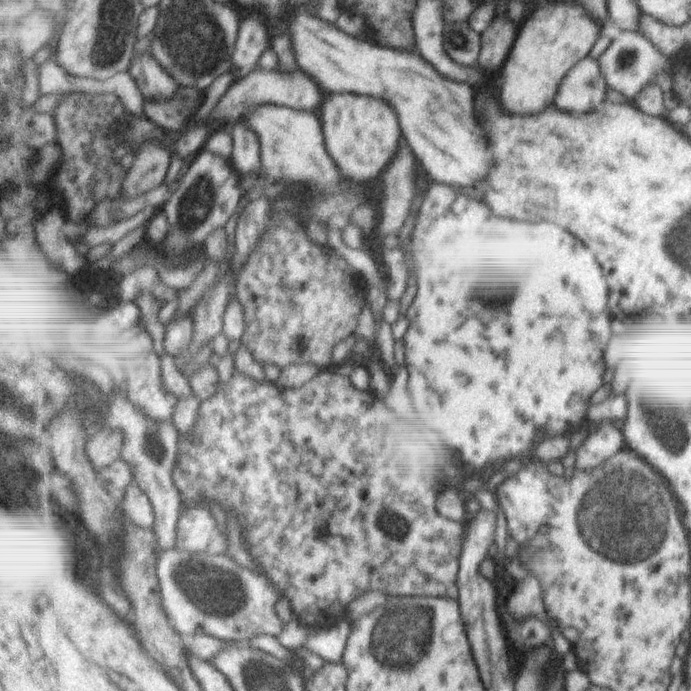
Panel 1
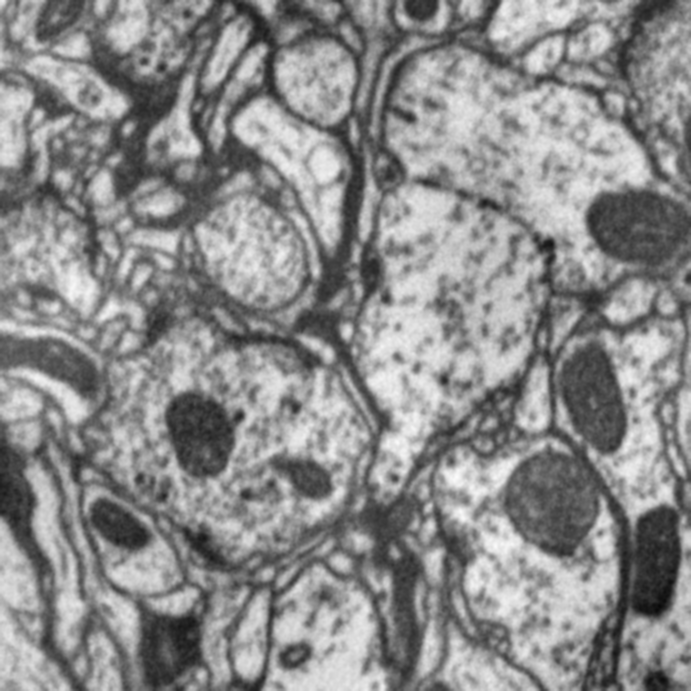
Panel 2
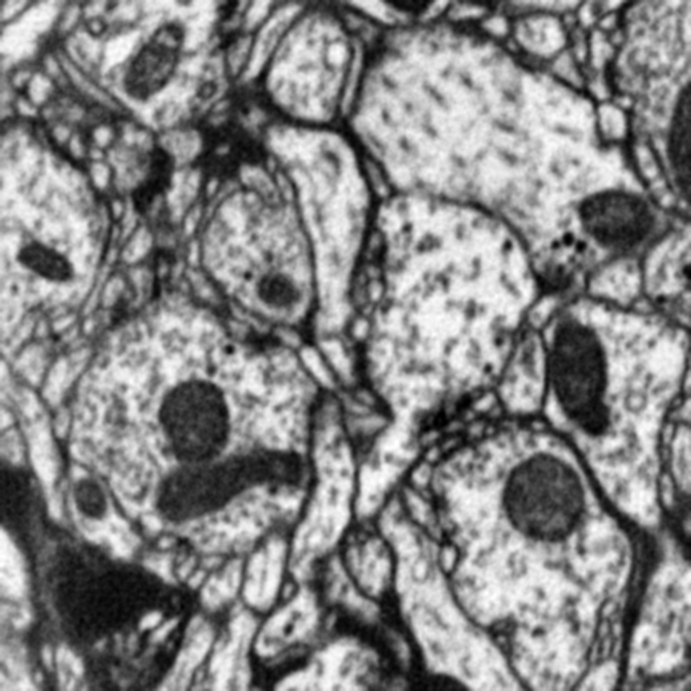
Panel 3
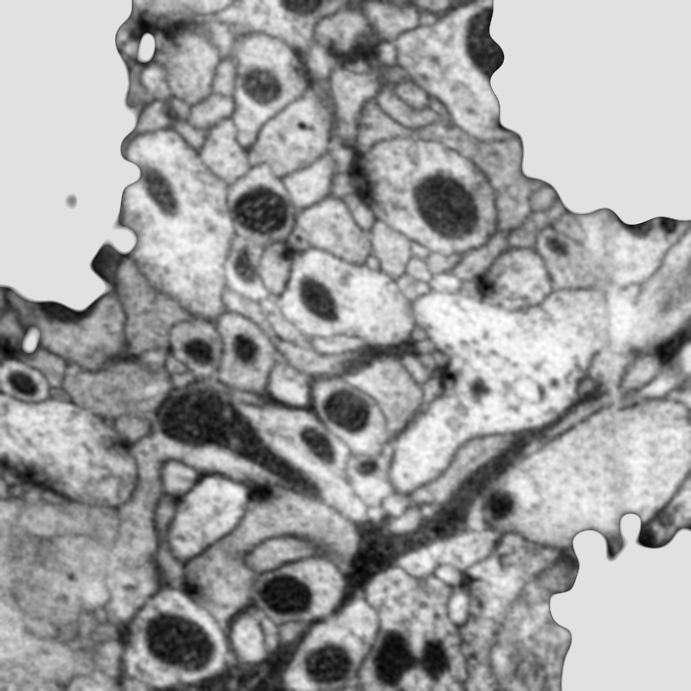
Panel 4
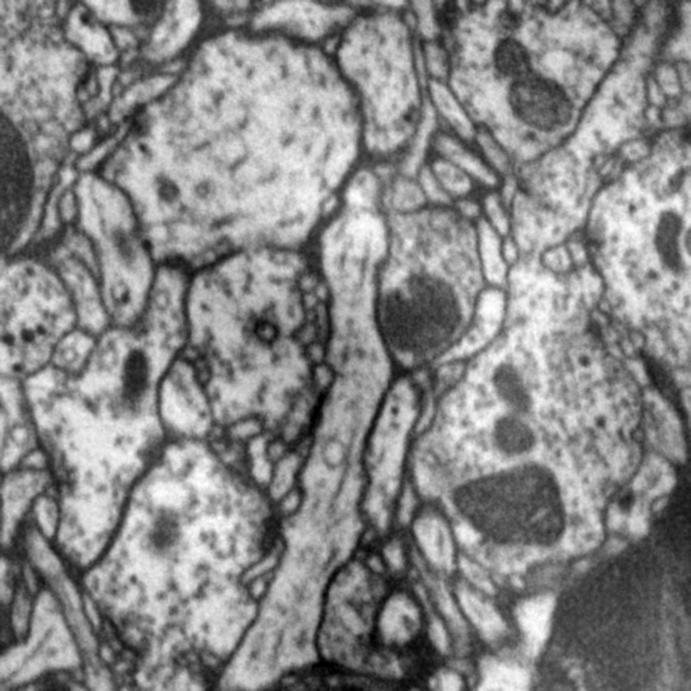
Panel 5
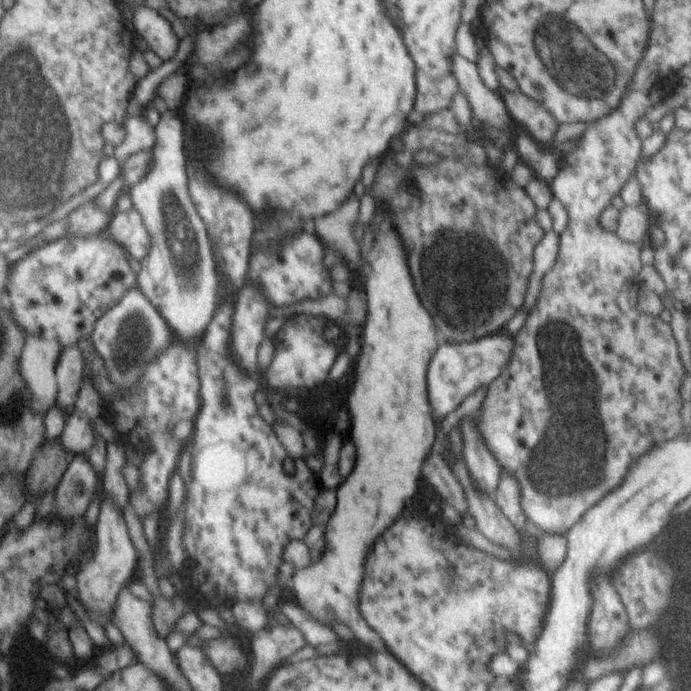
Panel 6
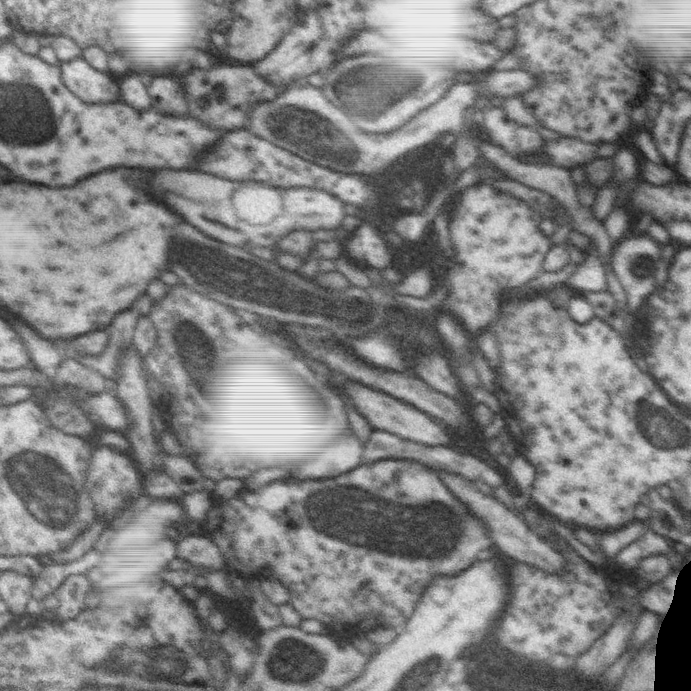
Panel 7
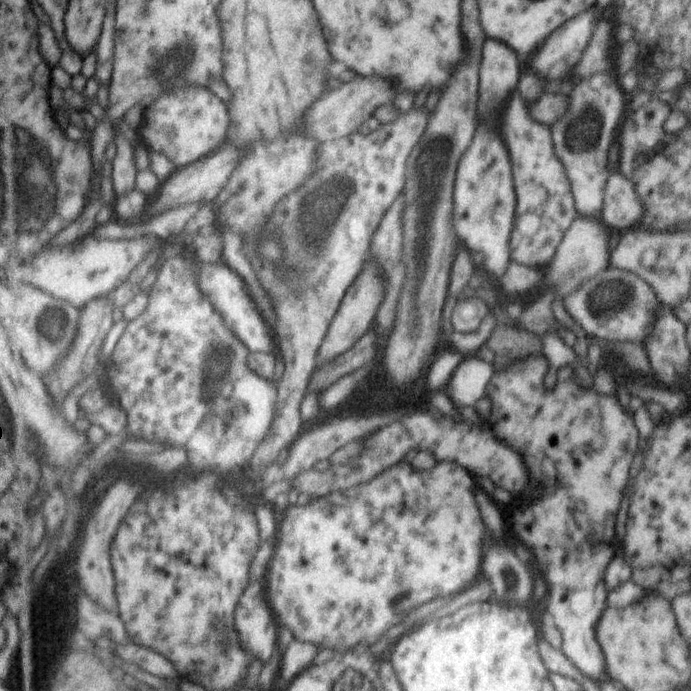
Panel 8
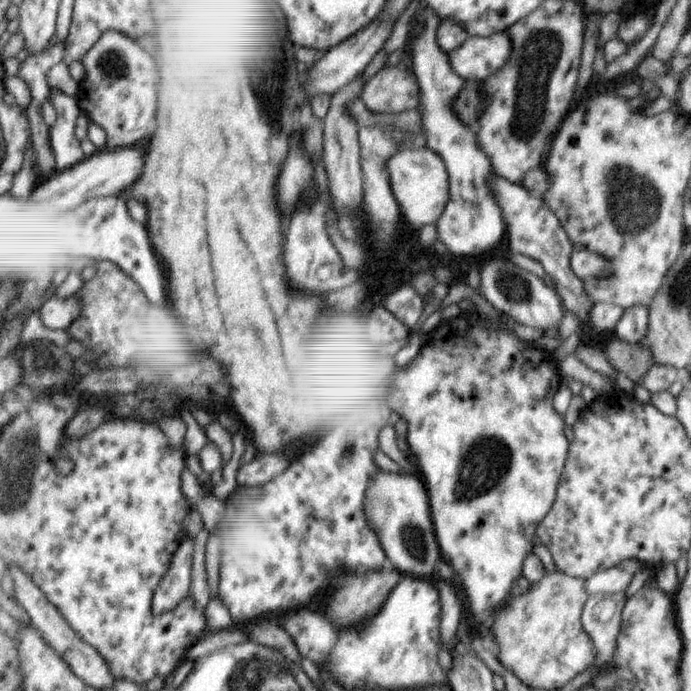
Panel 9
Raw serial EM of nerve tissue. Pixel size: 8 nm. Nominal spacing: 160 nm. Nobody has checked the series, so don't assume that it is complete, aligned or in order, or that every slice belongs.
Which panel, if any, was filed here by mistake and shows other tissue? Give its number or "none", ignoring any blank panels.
4

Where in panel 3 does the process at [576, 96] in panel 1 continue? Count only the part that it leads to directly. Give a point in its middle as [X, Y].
[544, 35]

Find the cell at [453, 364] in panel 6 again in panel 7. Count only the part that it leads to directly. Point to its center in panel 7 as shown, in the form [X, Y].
[346, 450]

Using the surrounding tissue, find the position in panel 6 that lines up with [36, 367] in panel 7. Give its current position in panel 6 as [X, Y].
[457, 40]

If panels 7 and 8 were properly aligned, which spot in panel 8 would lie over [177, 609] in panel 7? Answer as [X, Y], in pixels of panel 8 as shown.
[89, 215]

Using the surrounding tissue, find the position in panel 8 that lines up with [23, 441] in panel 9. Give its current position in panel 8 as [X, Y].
[97, 473]

